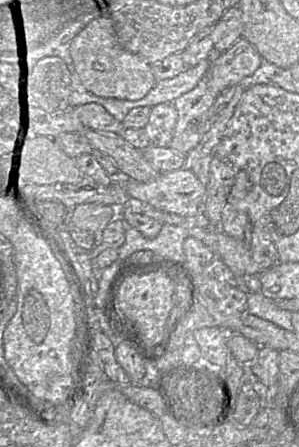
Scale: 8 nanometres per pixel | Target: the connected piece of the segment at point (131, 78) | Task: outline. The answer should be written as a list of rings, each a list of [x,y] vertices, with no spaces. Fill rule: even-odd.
[[[110,16],[95,19],[82,29],[71,42],[70,56],[85,89],[102,98],[139,100],[146,96],[157,82],[151,64],[119,44]]]

